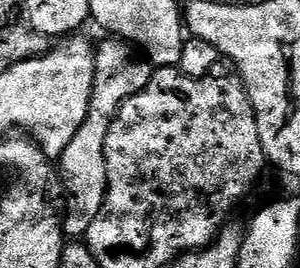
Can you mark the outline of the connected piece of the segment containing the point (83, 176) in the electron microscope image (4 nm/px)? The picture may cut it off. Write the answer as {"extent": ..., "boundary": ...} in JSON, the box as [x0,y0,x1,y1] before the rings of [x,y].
{"extent":[60,40,152,240],"boundary":[[[121,40],[106,41],[110,42],[97,43],[94,51],[94,87],[88,116],[84,124],[80,124],[80,132],[76,132],[68,148],[64,148],[60,159],[60,182],[62,178],[67,192],[70,193],[70,215],[65,215],[64,230],[69,237],[71,234],[70,238],[74,240],[85,235],[87,227],[102,207],[102,200],[106,195],[104,140],[108,136],[108,128],[112,128],[112,120],[125,102],[146,87],[152,73],[149,61],[139,57],[127,43]]]}

